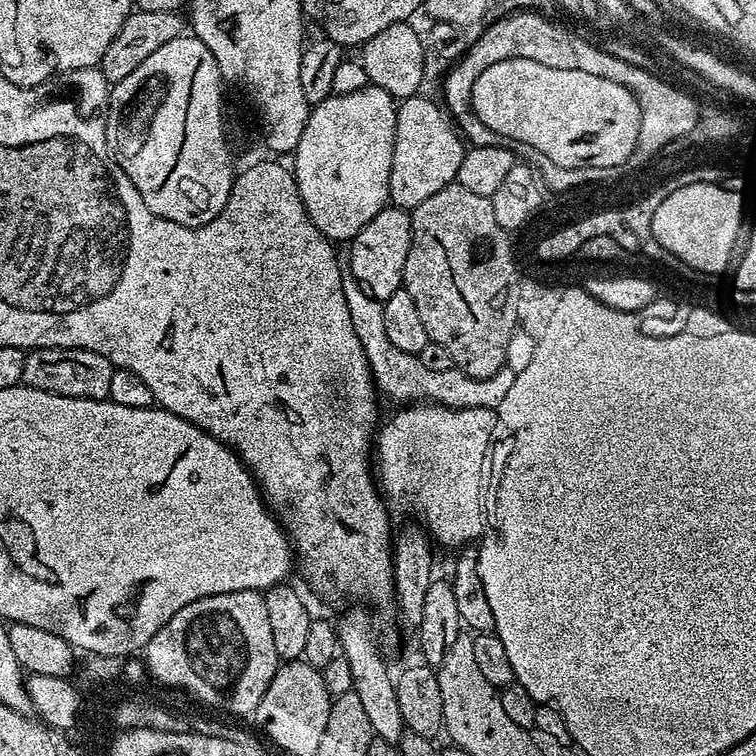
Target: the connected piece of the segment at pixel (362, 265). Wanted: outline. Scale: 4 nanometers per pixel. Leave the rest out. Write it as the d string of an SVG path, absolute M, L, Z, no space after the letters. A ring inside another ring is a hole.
M385 206L354 239L350 241L352 248L346 256L346 264L350 267L350 275L361 284L375 300L383 302L401 288L404 282L406 254L410 254L412 241L412 217L403 208Z

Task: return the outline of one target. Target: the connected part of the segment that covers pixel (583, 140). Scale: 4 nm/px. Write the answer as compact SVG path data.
M522 57L496 62L478 74L472 87L472 112L482 118L482 126L490 126L499 136L530 142L530 146L546 154L550 162L564 167L619 168L627 165L636 150L642 119L640 101L626 86L610 82L610 78L598 78L598 74L586 74L586 70L558 70Z

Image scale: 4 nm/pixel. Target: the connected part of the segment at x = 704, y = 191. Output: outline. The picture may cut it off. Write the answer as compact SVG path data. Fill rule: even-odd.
M716 182L684 186L662 202L653 218L655 243L702 272L705 268L724 268L724 256L732 248L732 228L736 228L736 216L740 216L740 199L732 195L731 187L719 186Z

